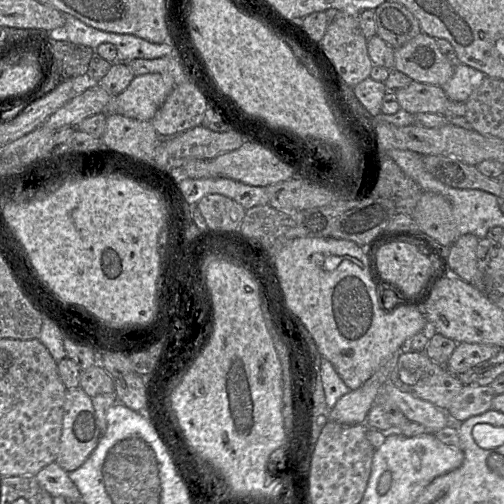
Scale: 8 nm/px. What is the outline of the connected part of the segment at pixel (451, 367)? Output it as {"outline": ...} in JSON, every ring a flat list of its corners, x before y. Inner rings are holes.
{"outline":[[458,343,451,354,445,368,452,374,458,375,470,368,489,360,502,350,496,345,478,343]]}

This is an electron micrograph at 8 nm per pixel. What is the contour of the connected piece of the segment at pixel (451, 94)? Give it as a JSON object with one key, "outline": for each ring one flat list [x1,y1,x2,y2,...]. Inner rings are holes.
{"outline":[[458,63,455,65,453,76,441,87,451,101,465,103,485,77,486,74,482,71]]}

